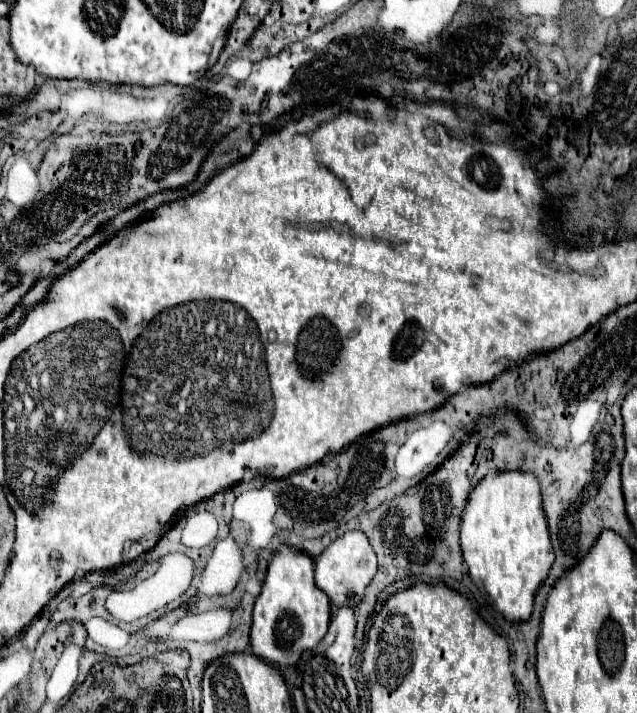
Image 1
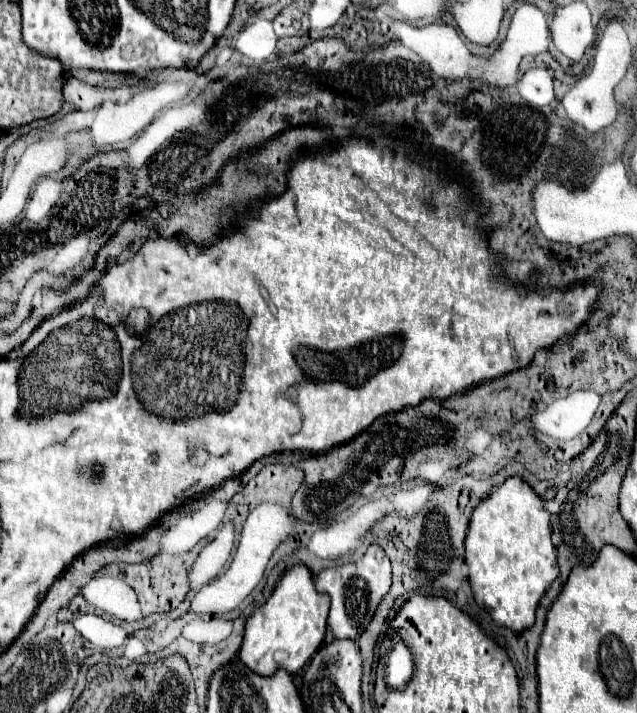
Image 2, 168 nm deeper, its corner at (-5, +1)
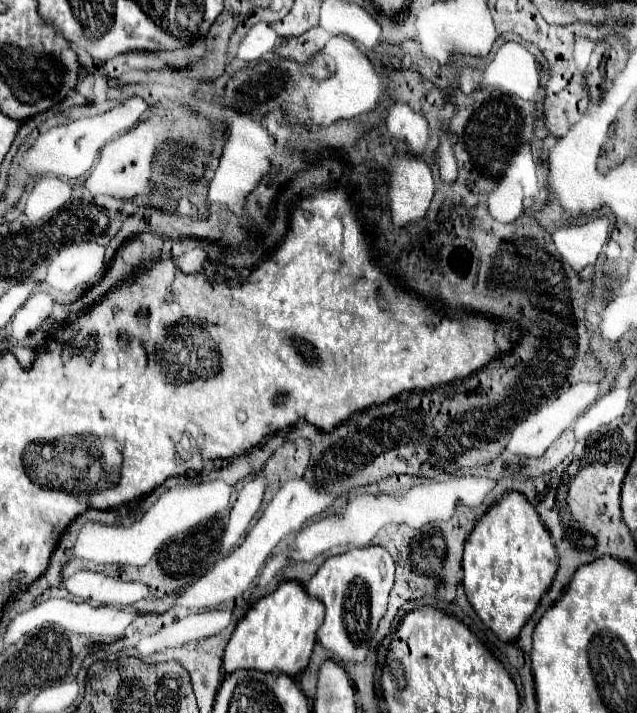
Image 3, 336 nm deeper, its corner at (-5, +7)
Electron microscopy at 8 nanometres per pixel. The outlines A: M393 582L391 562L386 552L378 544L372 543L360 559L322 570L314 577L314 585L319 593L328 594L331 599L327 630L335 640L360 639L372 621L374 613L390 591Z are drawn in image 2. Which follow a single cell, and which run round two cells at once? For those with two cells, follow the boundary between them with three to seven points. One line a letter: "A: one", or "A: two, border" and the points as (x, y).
A: one

